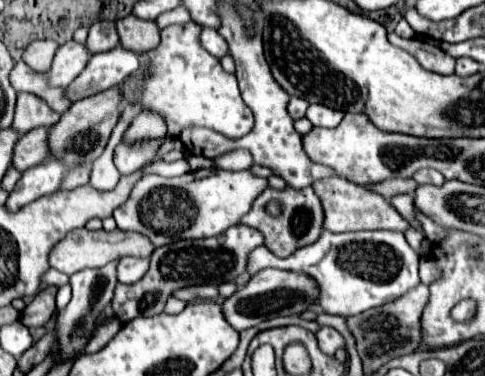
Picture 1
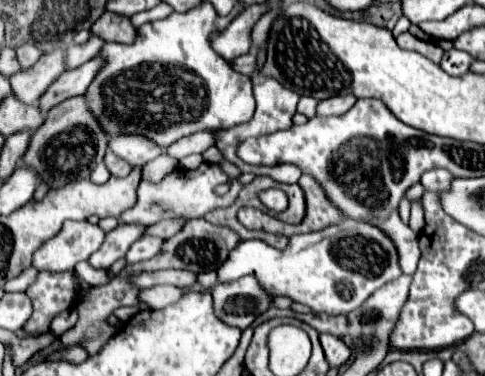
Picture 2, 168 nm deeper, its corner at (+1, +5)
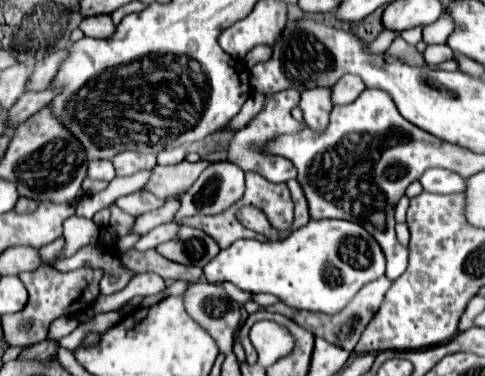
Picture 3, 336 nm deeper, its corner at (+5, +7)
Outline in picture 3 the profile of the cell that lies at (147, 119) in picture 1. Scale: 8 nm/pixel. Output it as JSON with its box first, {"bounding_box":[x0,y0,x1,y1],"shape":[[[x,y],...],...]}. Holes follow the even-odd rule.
{"bounding_box":[112,152,156,176],"shape":[[[120,152],[120,156],[112,158],[116,176],[130,176],[140,170],[152,170],[156,166],[154,154],[140,154],[140,152]]]}

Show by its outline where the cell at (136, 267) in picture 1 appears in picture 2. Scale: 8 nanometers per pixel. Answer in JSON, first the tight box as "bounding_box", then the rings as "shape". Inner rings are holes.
{"bounding_box":[126,236,162,264],"shape":[[[142,236],[140,240],[136,240],[132,244],[132,248],[126,252],[126,264],[136,264],[142,260],[150,260],[154,258],[154,254],[160,250],[162,240],[160,238],[150,238],[150,236]]]}

